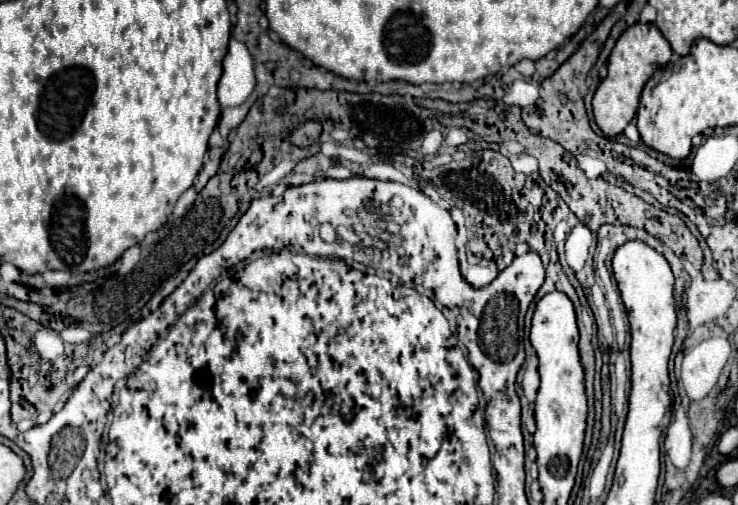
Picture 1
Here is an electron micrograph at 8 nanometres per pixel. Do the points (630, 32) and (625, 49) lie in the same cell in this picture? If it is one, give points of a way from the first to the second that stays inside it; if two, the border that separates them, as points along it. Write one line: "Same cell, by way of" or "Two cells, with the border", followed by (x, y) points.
Same cell, by way of (625, 41)

